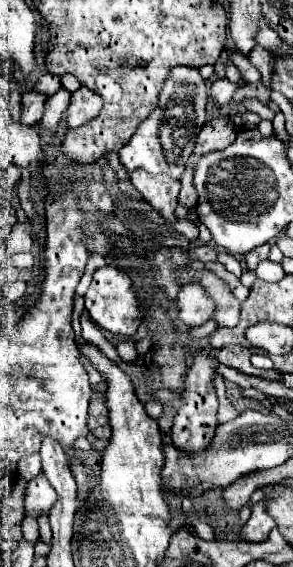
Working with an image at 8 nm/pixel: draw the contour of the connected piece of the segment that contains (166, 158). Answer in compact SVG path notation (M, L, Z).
M178 65L170 69L168 79L164 81L162 91L158 93L156 109L142 121L134 139L120 151L120 159L128 171L146 169L148 173L168 173L176 179L182 177L186 159L192 155L196 135L206 123L206 105L208 105L206 79L198 73L196 67Z

